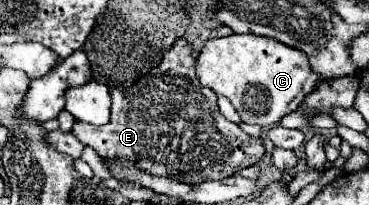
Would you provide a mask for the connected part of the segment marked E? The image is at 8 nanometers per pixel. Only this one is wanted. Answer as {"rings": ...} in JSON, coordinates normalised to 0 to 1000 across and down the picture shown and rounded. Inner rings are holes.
{"rings":[[[485,185],[458,244],[442,254],[436,312],[409,332],[398,361],[382,361],[382,380],[371,380],[360,420],[328,420],[328,400],[322,420],[295,420],[306,478],[295,605],[252,615],[236,595],[203,595],[198,663],[214,673],[214,693],[257,722],[263,751],[285,780],[355,790],[371,800],[371,820],[382,820],[398,849],[474,868],[501,898],[604,878],[653,820],[686,810],[718,741],[707,693],[691,693],[642,605],[621,595],[593,546],[588,459],[572,429],[545,420],[539,380],[528,371],[528,302],[534,273],[523,254],[523,224],[501,185]]]}

